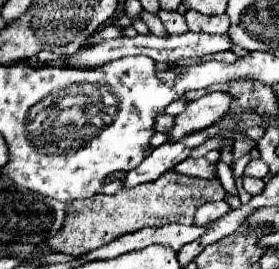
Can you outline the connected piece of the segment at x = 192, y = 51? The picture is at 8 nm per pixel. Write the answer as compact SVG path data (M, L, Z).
M192 31L178 35L178 37L137 34L135 37L108 39L108 41L102 41L100 45L82 47L78 53L74 53L66 59L66 65L68 67L98 67L98 65L104 65L108 61L134 55L146 55L146 57L158 61L158 63L174 65L176 61L186 59L186 57L202 57L202 55L210 55L210 53L216 53L216 51L228 51L230 47L232 47L232 43L230 43L228 35L208 35L208 33L192 33Z

